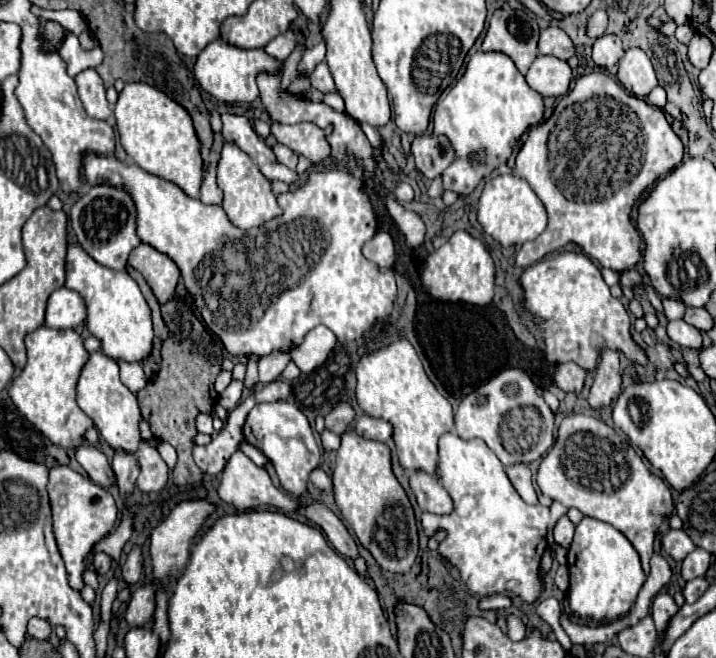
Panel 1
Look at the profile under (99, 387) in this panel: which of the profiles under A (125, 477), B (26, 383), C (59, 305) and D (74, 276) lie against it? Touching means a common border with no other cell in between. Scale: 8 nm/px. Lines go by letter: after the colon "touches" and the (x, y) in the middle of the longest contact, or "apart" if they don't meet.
A: touches (124, 450)
B: touches (76, 394)
C: apart
D: touches (109, 356)

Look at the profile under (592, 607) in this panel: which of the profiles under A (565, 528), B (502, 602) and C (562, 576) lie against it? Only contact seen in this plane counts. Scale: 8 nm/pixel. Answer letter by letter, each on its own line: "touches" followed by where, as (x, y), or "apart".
A: touches (572, 538)
B: apart
C: touches (569, 576)

